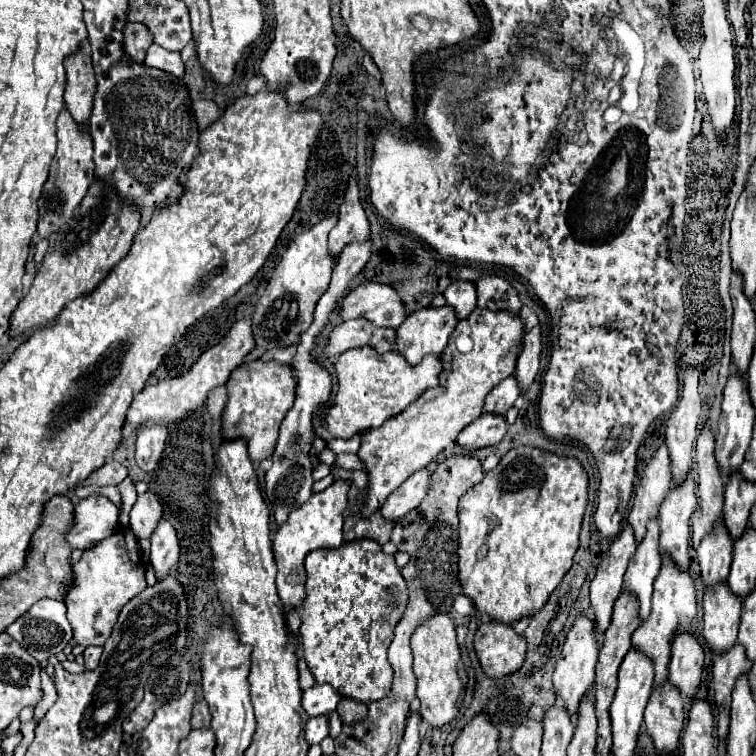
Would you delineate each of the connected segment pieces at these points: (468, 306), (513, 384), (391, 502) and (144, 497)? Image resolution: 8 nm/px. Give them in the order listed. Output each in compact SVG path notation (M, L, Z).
M453 281L443 295L447 299L447 305L455 307L459 319L465 319L477 307L477 291L475 283L471 281Z
M509 375L507 379L503 379L503 383L499 383L495 387L495 391L491 391L491 395L487 395L487 403L483 407L483 411L489 413L507 413L509 407L513 407L513 403L517 401L517 397L521 395L521 387L515 375Z
M429 469L417 471L415 475L411 475L405 483L401 483L383 503L381 511L385 519L397 521L403 515L407 515L411 509L415 509L427 495L427 491L431 489L431 481L433 481L433 473Z
M145 491L137 497L137 503L131 509L131 531L139 539L147 539L155 525L159 523L163 515L163 507L153 491Z

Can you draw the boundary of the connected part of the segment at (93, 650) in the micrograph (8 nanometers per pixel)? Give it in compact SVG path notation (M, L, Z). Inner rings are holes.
M87 647L87 649L83 651L83 657L85 657L85 669L87 669L87 671L93 671L93 669L99 665L101 647Z

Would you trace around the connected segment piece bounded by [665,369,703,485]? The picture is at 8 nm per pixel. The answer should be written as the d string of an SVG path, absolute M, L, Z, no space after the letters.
M687 369L683 375L681 399L667 419L665 443L671 455L675 485L683 483L683 479L687 479L687 473L691 471L691 455L693 455L695 441L699 437L703 401L699 397L697 385L699 385L697 369Z

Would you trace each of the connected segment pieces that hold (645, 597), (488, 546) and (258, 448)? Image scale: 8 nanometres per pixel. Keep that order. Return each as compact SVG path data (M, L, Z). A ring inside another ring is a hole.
M651 521L647 527L647 535L643 543L637 545L635 559L631 559L631 567L625 573L625 591L633 593L639 601L639 621L647 621L651 613L651 595L653 583L661 571L661 555L659 555L659 525Z
M517 447L511 449L507 455L501 457L499 465L485 473L485 479L471 487L459 501L459 581L463 581L463 591L467 597L475 601L477 611L481 613L491 613L493 619L501 623L513 623L521 619L523 615L537 613L543 603L549 599L549 595L555 591L555 587L561 583L563 575L569 571L573 555L579 547L579 531L581 531L581 521L583 513L587 507L587 497L589 497L589 477L587 471L583 469L581 461L575 457L565 457L565 455L555 455L555 453L543 453L539 447Z
M255 359L233 369L227 381L229 403L223 411L223 439L247 439L249 457L253 461L261 461L271 455L277 443L279 425L285 419L285 413L293 407L295 383L293 369L275 359Z

